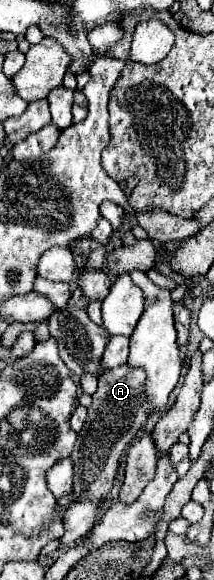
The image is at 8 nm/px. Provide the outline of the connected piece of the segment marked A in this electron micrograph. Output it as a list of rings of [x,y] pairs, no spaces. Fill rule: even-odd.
[[[129,363],[119,365],[117,369],[109,369],[99,375],[99,387],[93,393],[93,403],[87,409],[87,419],[79,437],[75,441],[75,449],[71,453],[75,465],[75,483],[73,491],[79,499],[89,501],[105,501],[111,485],[115,481],[119,459],[125,447],[137,437],[151,415],[151,403],[145,399],[145,371],[131,369]]]

